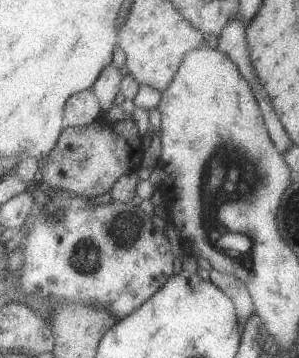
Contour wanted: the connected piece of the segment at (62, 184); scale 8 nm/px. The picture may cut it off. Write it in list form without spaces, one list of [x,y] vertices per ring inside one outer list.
[[[126,113],[126,116],[115,123],[90,122],[83,127],[65,127],[61,132],[56,146],[46,156],[41,164],[39,184],[47,191],[68,191],[85,199],[93,199],[101,194],[106,194],[116,184],[116,181],[128,173],[137,172],[142,164],[144,147],[143,137],[137,127],[135,118]]]

